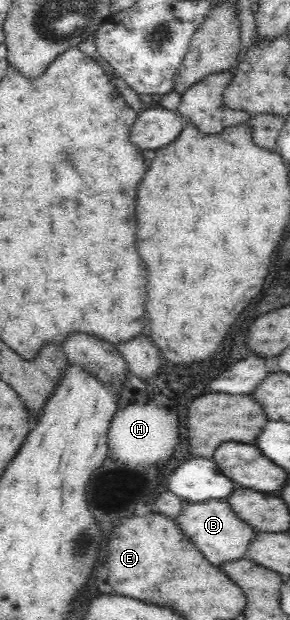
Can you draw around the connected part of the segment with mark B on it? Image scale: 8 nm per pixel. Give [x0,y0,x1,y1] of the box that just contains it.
[173,498,254,567]

